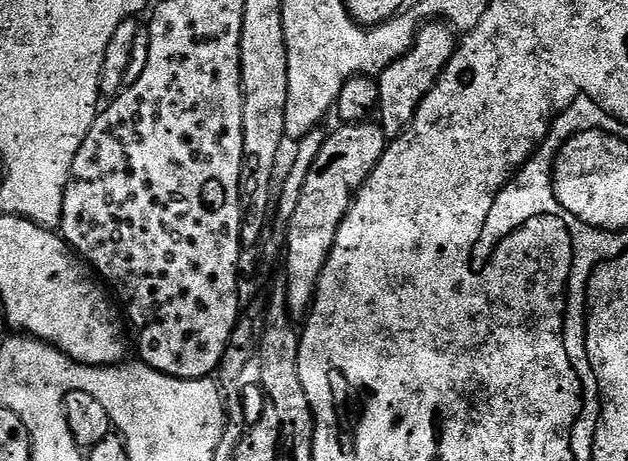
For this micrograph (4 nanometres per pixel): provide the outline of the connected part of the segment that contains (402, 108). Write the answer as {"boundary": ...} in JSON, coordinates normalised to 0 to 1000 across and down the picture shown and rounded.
{"boundary":[[[691,41],[672,54],[664,67],[658,100],[635,130],[623,137],[623,145],[608,154],[604,163],[604,206],[607,208],[604,269],[615,299],[637,297],[645,273],[658,265],[667,223],[688,197],[691,180],[702,169],[702,156],[721,126],[729,95],[731,80],[720,52]]]}

